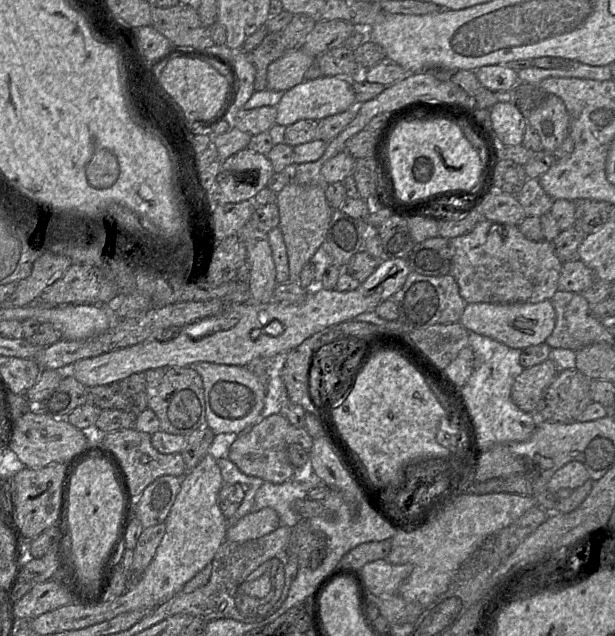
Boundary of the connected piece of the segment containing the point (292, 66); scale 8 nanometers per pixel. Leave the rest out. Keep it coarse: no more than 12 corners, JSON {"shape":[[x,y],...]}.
{"shape":[[286,50],[267,70],[267,89],[285,92],[305,79],[316,60]]}

